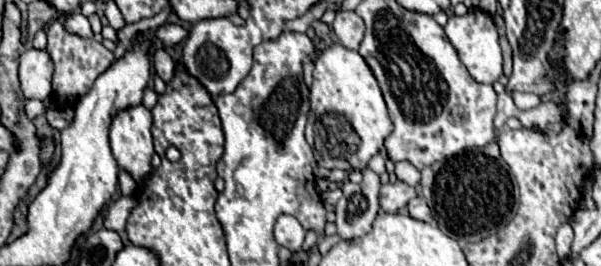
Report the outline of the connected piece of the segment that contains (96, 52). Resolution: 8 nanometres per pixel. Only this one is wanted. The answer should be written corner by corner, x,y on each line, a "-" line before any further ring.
59,16
49,28
47,28
47,52
53,60
55,72
53,72
53,94
55,100
61,108
65,106
73,106
77,98
81,98
83,94
87,94
93,86
93,82
97,80
99,74
103,74
111,62
113,62
113,52
109,52
101,42
95,40
85,40
79,38
75,34
69,34
63,30
63,16

